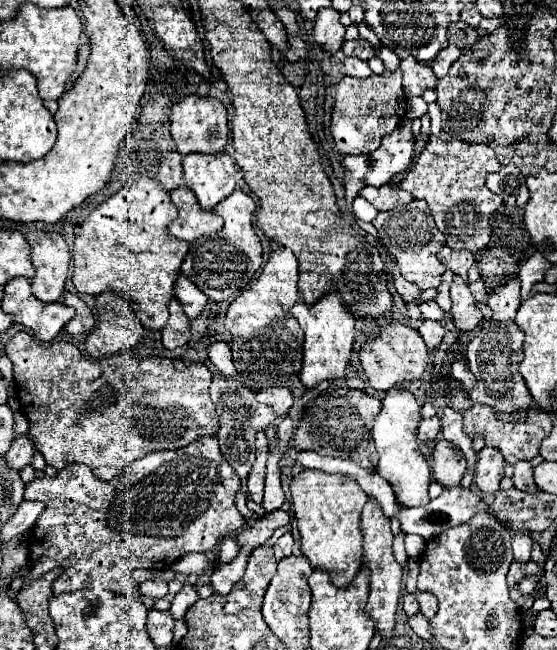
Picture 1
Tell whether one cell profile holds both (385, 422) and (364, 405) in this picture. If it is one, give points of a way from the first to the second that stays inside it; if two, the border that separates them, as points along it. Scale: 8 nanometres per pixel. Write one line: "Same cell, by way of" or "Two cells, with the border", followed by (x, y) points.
Two cells, with the border (376, 470), (378, 464), (378, 454), (375, 448), (374, 440), (372, 439), (371, 430), (375, 418), (377, 418), (379, 412), (381, 412), (382, 402)

